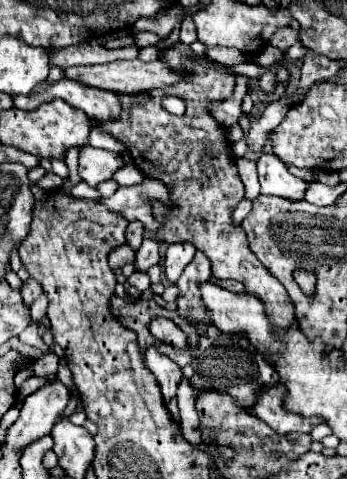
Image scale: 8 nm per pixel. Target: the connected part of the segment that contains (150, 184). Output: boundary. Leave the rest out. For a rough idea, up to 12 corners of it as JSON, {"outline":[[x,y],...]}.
{"outline":[[153,178],[101,200],[109,210],[157,232],[153,202],[173,210],[169,190]]}

